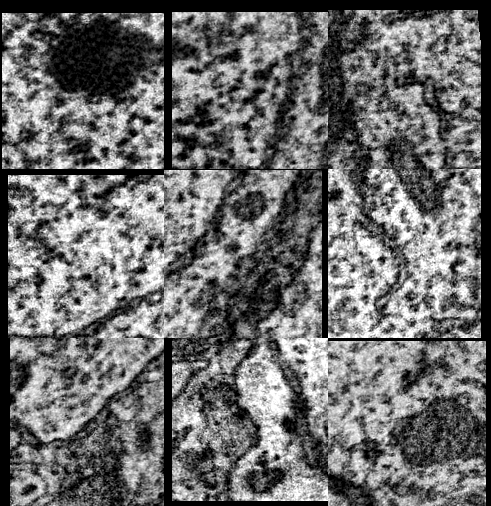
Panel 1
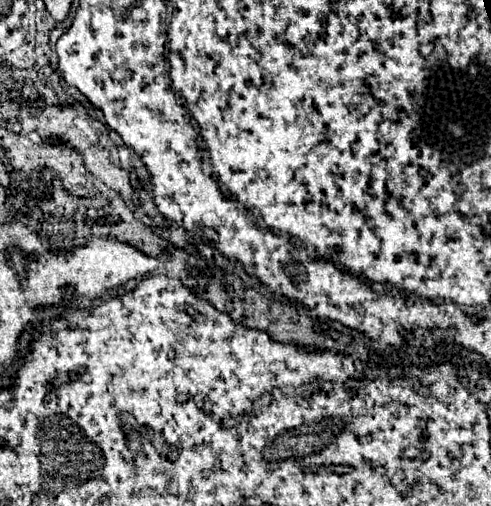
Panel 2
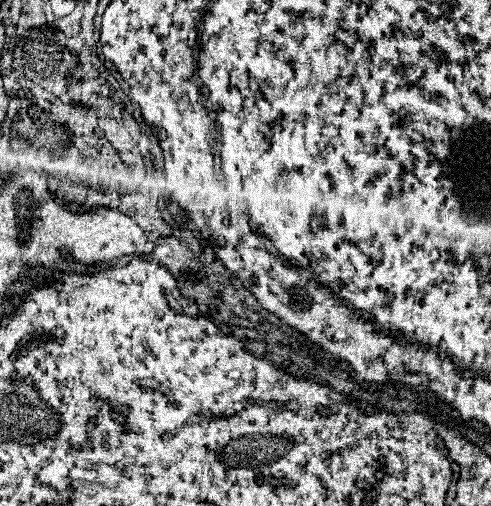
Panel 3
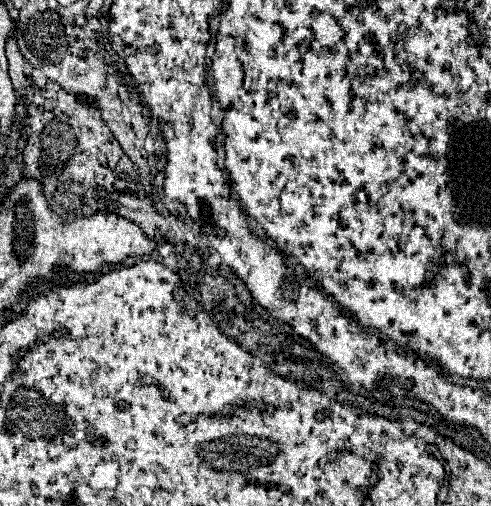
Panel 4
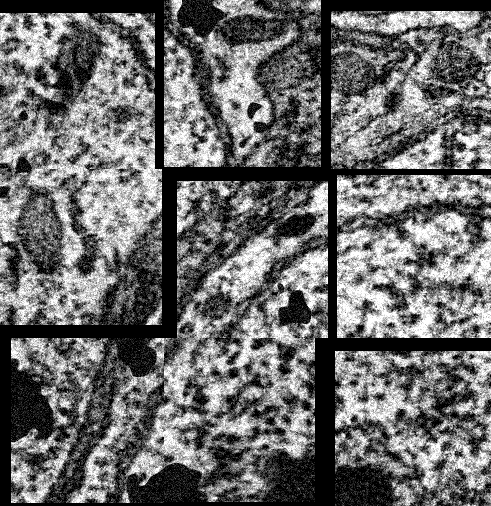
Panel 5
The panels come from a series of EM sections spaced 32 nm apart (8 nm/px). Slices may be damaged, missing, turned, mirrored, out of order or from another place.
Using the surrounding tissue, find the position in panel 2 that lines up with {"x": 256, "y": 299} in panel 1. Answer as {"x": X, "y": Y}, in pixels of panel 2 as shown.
{"x": 201, "y": 273}

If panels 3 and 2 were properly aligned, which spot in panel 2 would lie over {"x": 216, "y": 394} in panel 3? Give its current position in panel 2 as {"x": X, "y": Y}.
{"x": 244, "y": 394}

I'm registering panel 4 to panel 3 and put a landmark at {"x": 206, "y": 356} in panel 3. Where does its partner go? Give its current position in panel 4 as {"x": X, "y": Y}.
{"x": 206, "y": 352}

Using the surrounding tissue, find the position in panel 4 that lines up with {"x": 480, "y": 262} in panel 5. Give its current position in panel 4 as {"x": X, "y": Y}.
{"x": 255, "y": 32}

